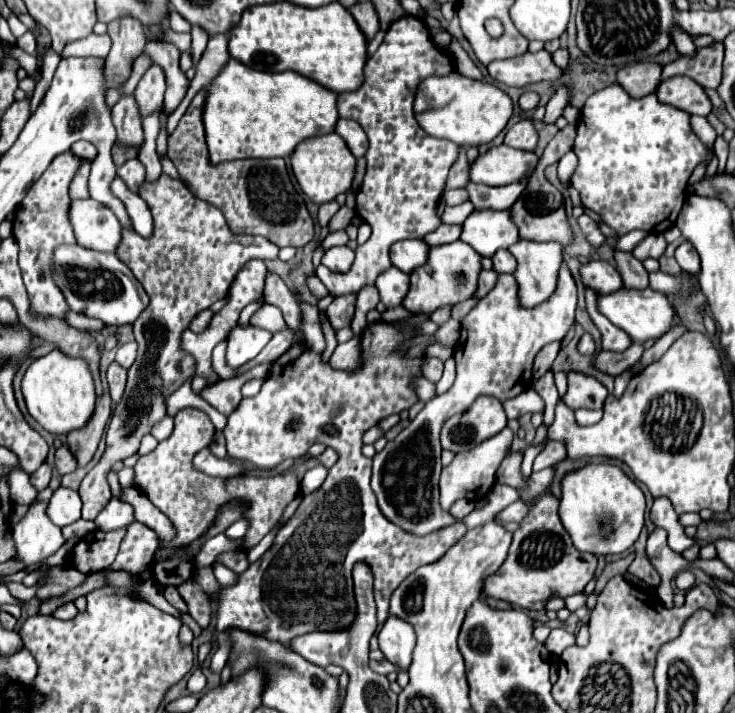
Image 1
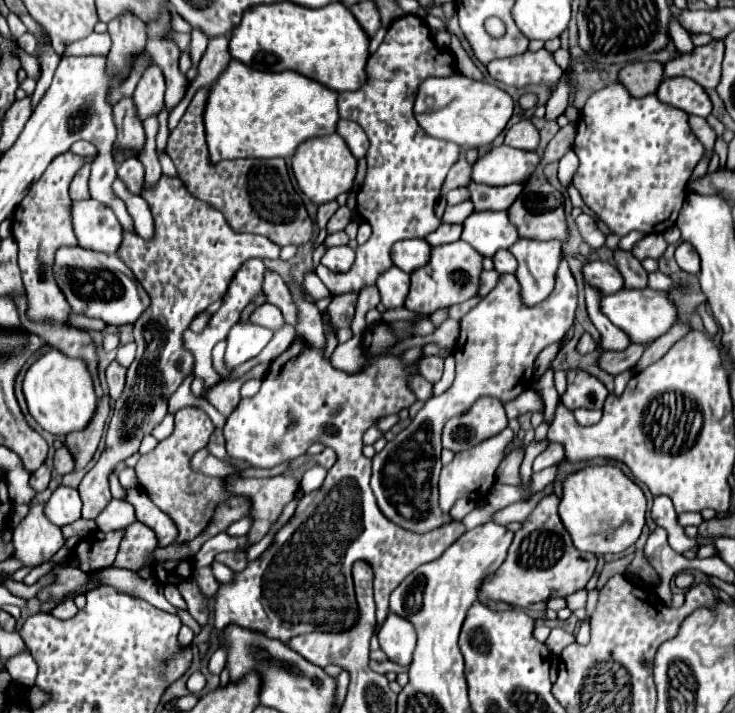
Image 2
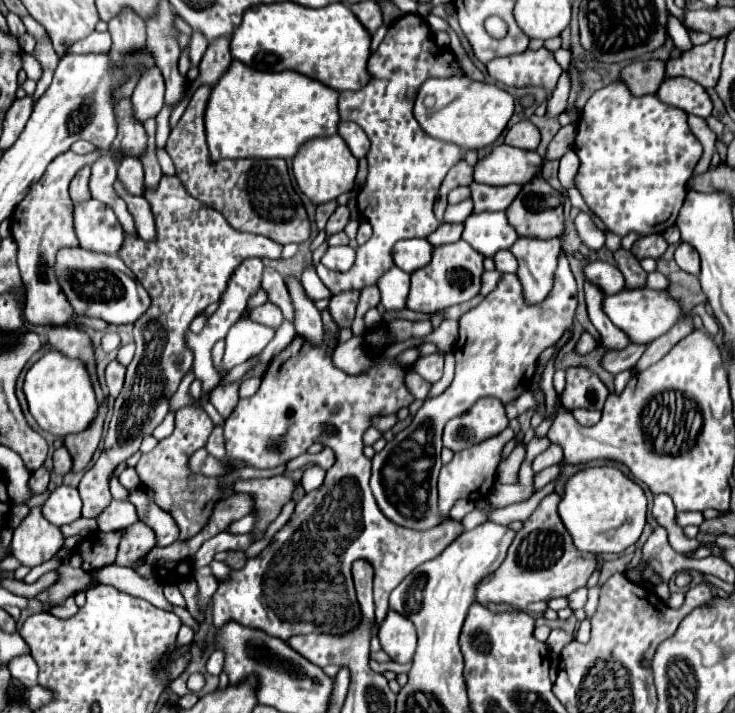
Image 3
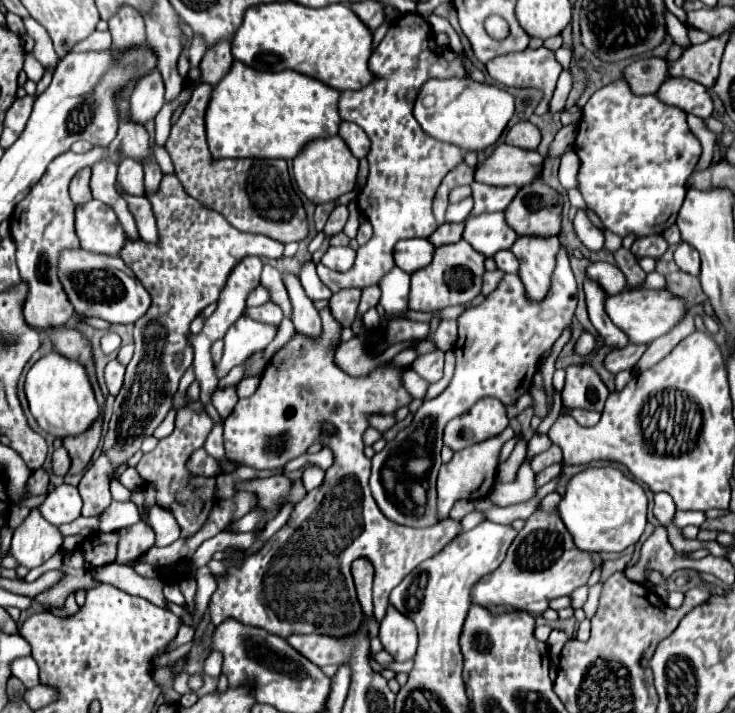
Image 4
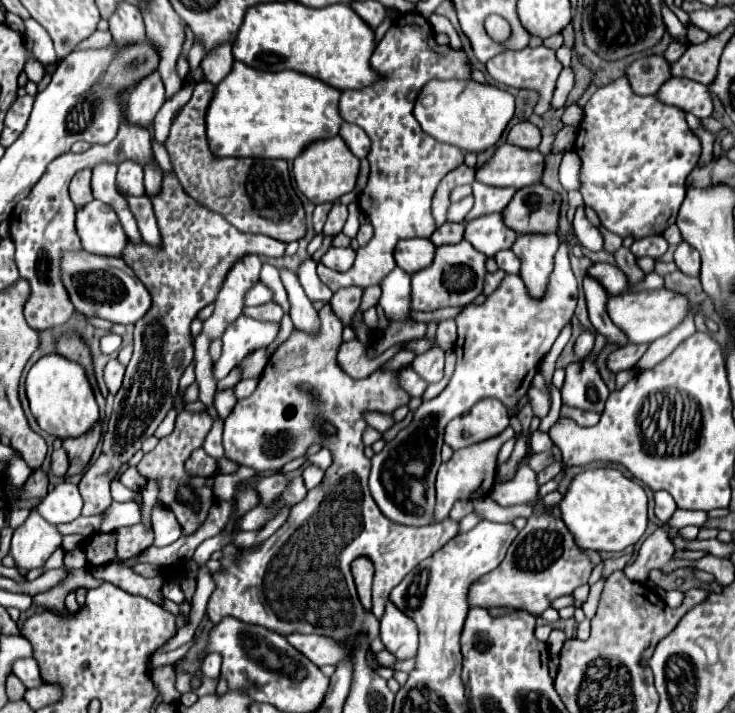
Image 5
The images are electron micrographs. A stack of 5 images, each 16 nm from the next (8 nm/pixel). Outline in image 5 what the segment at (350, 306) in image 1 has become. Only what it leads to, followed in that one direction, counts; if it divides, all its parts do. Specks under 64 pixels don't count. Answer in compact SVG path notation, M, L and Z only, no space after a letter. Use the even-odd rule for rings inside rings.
M342 288L332 296L330 304L336 316L340 316L340 320L344 322L344 326L350 326L350 320L362 302L362 294L364 294L364 288Z

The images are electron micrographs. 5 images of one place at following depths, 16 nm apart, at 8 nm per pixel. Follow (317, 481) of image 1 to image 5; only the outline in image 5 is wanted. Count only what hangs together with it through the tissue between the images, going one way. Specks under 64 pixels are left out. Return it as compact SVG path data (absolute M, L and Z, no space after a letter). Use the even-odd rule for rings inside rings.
M308 464L308 466L302 470L302 476L304 476L306 488L310 490L310 488L314 488L314 486L318 486L318 484L320 484L320 480L322 480L324 472L322 472L318 466L314 466L314 464Z

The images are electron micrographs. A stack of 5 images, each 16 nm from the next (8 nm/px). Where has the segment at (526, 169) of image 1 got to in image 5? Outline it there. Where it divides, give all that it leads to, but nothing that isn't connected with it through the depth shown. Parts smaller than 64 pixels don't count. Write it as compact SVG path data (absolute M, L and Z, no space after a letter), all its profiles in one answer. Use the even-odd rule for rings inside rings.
M502 144L494 156L476 170L476 180L496 188L524 188L542 182L546 160L538 150Z

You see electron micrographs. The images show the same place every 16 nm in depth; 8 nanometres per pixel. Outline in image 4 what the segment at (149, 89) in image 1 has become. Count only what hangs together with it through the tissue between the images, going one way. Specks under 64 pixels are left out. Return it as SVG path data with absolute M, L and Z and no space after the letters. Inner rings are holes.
M158 70L150 72L148 76L144 76L144 80L136 84L134 92L130 94L130 110L128 110L130 120L144 126L148 120L154 120L164 102L166 100L164 100L162 76ZM140 106L146 106L146 112Z

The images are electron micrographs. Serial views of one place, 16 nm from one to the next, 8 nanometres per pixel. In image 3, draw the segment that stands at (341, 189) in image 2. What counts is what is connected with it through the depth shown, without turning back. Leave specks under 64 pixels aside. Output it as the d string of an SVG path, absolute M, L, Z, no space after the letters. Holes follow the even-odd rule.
M334 134L328 138L312 140L312 144L304 144L300 152L296 154L296 158L292 160L292 172L294 172L298 188L318 206L324 202L332 202L340 194L350 192L354 188L358 160L352 156L346 142L338 134Z

